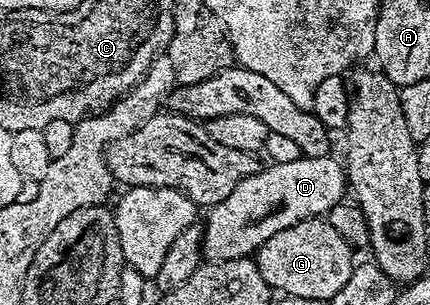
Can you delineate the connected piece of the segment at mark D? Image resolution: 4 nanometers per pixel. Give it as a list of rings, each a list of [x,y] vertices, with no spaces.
[[[333,156],[323,158],[305,158],[290,160],[290,164],[278,164],[277,162],[265,165],[256,173],[246,176],[216,206],[207,211],[208,219],[202,222],[203,229],[203,253],[209,259],[221,262],[222,260],[232,260],[234,258],[247,258],[255,255],[263,242],[268,242],[270,236],[282,232],[282,228],[290,228],[299,222],[305,222],[308,218],[319,218],[327,215],[328,210],[335,205],[343,203],[346,196],[346,166]]]

